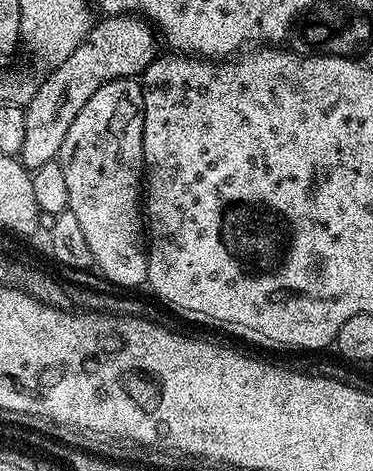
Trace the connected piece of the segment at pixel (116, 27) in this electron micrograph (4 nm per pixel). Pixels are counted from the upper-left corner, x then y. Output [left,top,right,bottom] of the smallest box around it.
[18,16,158,171]

